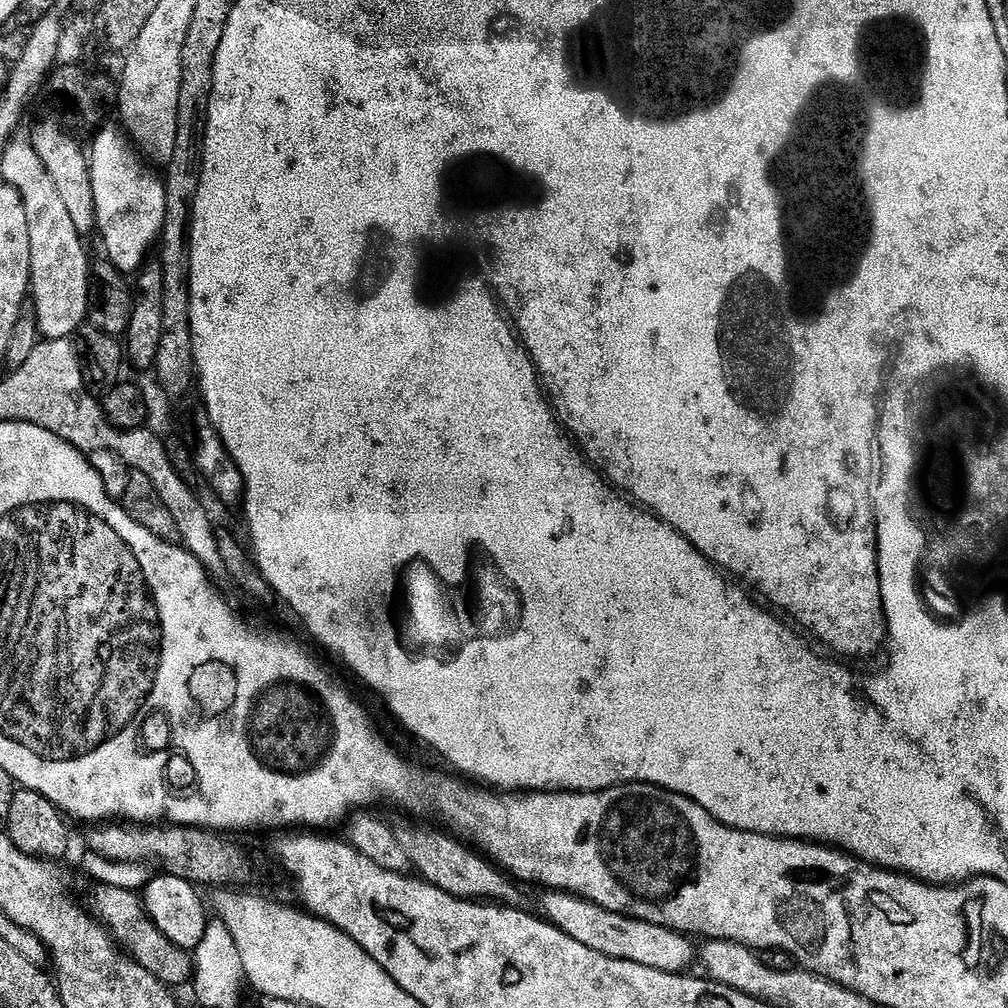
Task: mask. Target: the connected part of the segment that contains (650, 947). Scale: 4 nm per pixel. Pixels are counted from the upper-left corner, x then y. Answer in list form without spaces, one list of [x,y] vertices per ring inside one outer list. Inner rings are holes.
[[[544,890],[539,893],[539,915],[561,928],[574,942],[582,942],[582,946],[590,946],[590,950],[598,950],[598,954],[609,956],[615,960],[634,962],[638,966],[650,966],[663,972],[687,973],[694,964],[694,948],[688,945],[689,937],[683,932],[675,932],[673,928],[663,928],[645,920],[636,920],[618,912],[608,912],[590,900],[582,900],[571,892]]]

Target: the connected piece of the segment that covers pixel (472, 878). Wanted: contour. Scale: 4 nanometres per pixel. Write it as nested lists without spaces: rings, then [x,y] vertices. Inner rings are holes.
[[[410,824],[398,826],[395,831],[398,842],[406,851],[413,869],[425,883],[432,884],[435,888],[440,888],[444,893],[450,893],[459,900],[485,900],[519,909],[527,905],[525,896],[515,888],[517,885],[507,875],[504,875],[485,857],[473,852],[471,847],[468,849],[456,842],[455,837],[451,835],[448,837]]]

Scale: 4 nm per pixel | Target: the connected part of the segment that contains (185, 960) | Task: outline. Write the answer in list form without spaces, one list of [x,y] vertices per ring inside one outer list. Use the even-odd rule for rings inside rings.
[[[97,887],[96,897],[92,900],[91,911],[97,920],[112,933],[113,940],[154,978],[158,978],[164,984],[177,986],[186,985],[193,979],[194,956],[187,948],[179,948],[158,926],[148,917],[148,911],[144,909],[143,899],[135,891],[130,889],[116,889],[110,887]]]

